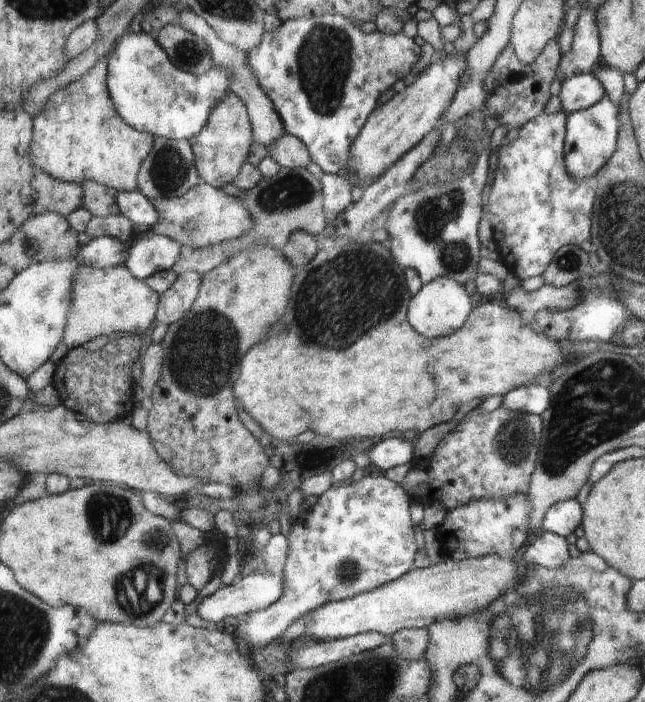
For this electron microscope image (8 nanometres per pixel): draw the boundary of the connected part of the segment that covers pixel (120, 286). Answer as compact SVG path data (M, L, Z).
M124 265L104 269L94 268L94 266L86 266L86 268L80 266L78 274L72 279L71 284L73 308L70 311L69 322L65 330L65 344L68 349L84 347L84 344L97 339L98 336L114 336L115 334L143 336L144 331L156 323L161 300L160 294L154 292L145 281L134 277Z

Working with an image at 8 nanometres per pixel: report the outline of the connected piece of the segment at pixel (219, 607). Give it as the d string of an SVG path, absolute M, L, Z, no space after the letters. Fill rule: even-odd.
M281 533L271 534L270 540L266 542L266 546L261 550L263 551L262 558L264 560L262 572L246 574L244 578L240 578L236 585L223 586L216 590L214 594L204 598L203 603L197 609L200 618L206 620L206 622L219 623L228 616L231 616L233 619L236 617L240 618L246 613L256 613L275 604L280 600L284 584L286 584L284 582L284 566L286 566L286 560L288 560L288 550L290 550L290 546L287 538Z

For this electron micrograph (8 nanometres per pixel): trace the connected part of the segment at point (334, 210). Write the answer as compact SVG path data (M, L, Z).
M326 174L322 176L324 186L325 212L334 222L352 204L352 182L344 174Z

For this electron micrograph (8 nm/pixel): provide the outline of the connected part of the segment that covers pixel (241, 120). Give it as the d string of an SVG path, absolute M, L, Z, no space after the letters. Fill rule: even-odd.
M228 92L217 110L213 112L207 126L188 142L194 154L194 166L201 182L222 189L234 182L241 172L246 156L252 151L252 130L246 105L240 97Z

